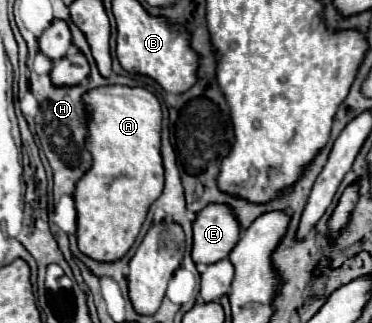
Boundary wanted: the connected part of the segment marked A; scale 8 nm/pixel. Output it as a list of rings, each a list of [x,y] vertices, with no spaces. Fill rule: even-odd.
[[[103,86],[85,94],[83,100],[91,112],[89,118],[89,152],[93,152],[93,168],[79,180],[75,190],[77,210],[77,246],[81,254],[97,262],[115,262],[133,246],[149,206],[163,190],[161,146],[161,102],[145,88]]]

